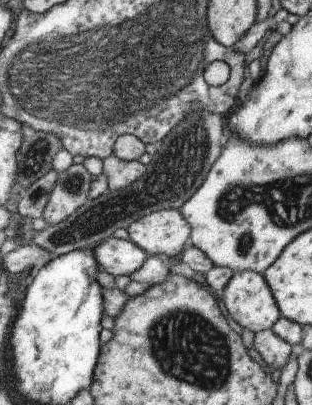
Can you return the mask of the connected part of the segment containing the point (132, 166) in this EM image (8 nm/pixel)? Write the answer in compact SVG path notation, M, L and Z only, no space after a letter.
M112 154L102 160L101 171L106 177L106 189L110 191L128 187L146 173L144 164L139 163L138 160L122 161Z

